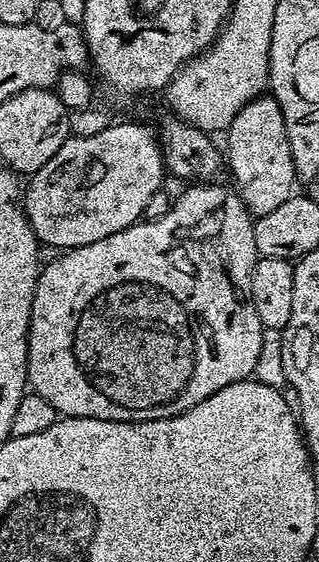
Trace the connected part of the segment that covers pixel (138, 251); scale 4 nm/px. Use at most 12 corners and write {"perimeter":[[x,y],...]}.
{"perimeter":[[197,181],[42,266],[58,416],[175,417],[254,374],[253,219]]}

